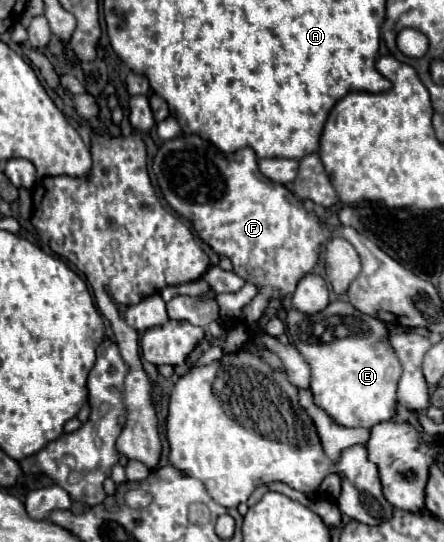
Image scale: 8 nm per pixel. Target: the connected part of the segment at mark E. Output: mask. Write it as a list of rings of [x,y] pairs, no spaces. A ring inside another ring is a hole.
[[[334,300],[316,314],[304,314],[294,308],[288,308],[284,312],[286,334],[312,370],[310,390],[318,408],[322,408],[336,424],[348,428],[372,428],[374,424],[392,420],[396,416],[396,386],[402,374],[402,366],[392,346],[388,346],[388,328],[384,326],[384,322],[358,312],[346,300]]]

